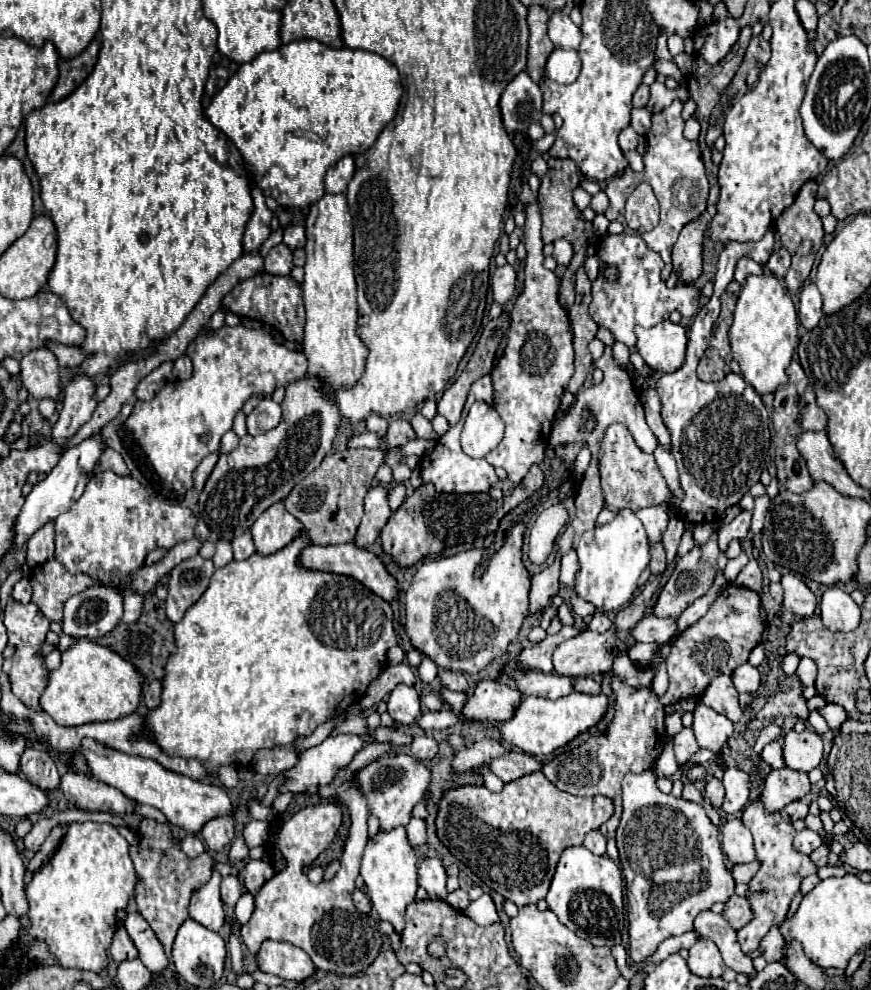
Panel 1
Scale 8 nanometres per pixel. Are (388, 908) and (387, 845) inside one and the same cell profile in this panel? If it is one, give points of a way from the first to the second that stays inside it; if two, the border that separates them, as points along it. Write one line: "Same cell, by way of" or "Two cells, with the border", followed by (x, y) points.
Same cell, by way of (390, 894)

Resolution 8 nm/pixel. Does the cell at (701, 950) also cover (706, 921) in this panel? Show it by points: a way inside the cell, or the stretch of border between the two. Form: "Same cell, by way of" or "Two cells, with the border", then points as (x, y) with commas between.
Two cells, with the border (701, 938), (714, 941), (714, 943), (716, 943), (718, 949), (720, 950), (720, 953), (722, 954), (724, 963), (727, 965), (728, 969)

